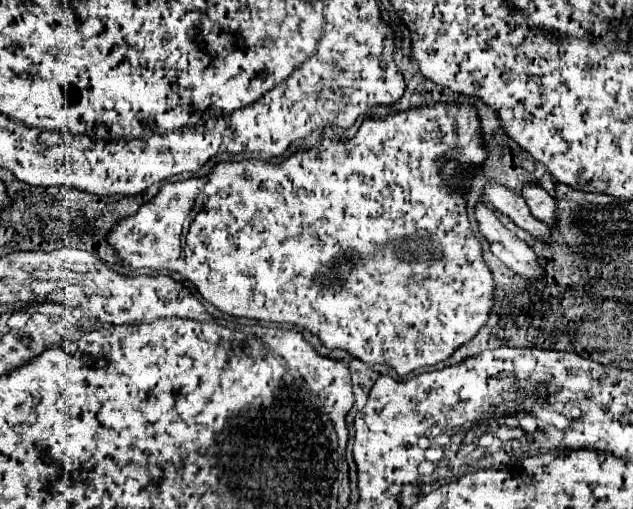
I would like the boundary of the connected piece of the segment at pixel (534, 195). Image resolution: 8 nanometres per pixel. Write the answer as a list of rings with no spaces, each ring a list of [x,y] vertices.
[[[524,183],[522,185],[522,197],[528,203],[528,207],[536,219],[544,221],[546,225],[554,223],[552,215],[556,209],[556,201],[548,191],[544,191],[538,183]]]

